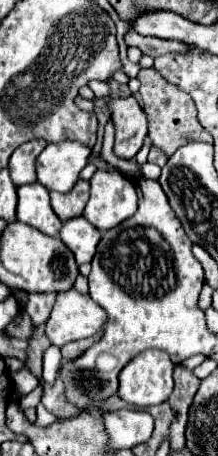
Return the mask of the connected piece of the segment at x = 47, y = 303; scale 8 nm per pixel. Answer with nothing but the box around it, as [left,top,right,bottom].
[25,293,55,325]

